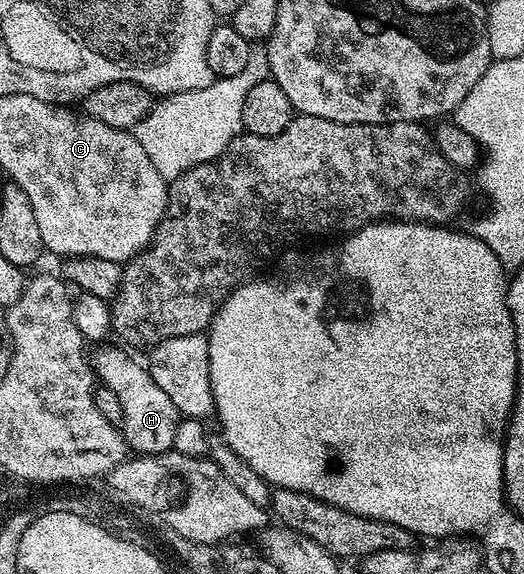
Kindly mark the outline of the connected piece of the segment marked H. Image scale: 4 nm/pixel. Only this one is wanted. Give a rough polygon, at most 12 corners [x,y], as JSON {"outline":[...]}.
{"outline":[[110,346],[91,357],[119,398],[131,451],[172,449],[178,415],[147,367]]}

